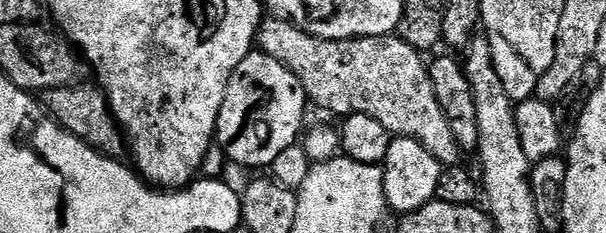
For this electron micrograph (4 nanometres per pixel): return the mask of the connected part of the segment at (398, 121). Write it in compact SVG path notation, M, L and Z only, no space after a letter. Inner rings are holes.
M268 16L261 21L258 31L258 46L265 59L273 63L280 63L287 70L291 77L300 82L307 101L312 106L321 106L324 110L329 110L332 114L347 116L350 114L363 114L365 118L373 118L382 128L386 128L389 135L397 139L411 139L419 144L437 163L445 167L452 168L459 163L462 158L462 151L458 144L452 146L455 138L448 138L448 130L451 124L444 126L440 122L440 113L444 110L436 105L438 99L432 102L433 94L428 94L428 85L431 84L429 78L429 67L420 58L421 55L399 36L389 36L387 38L347 38L346 40L326 40L325 38L315 38L306 31L300 30L293 22L279 16Z

